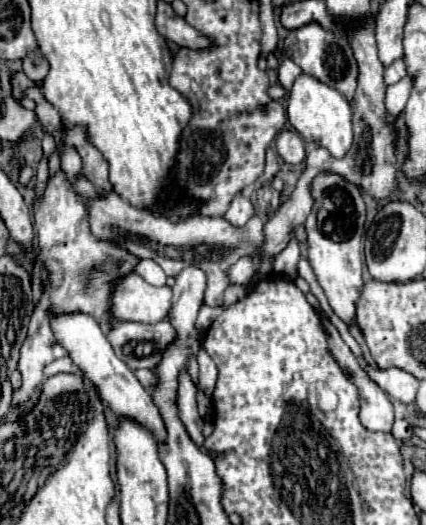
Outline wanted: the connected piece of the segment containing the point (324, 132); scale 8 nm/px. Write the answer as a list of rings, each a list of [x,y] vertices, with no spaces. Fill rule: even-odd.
[[[309,75],[297,77],[293,83],[293,89],[289,93],[287,115],[289,115],[289,123],[305,137],[305,141],[325,147],[333,157],[341,159],[351,149],[351,143],[353,143],[351,105],[345,101],[345,97],[341,93],[327,87],[325,83],[313,79]]]

